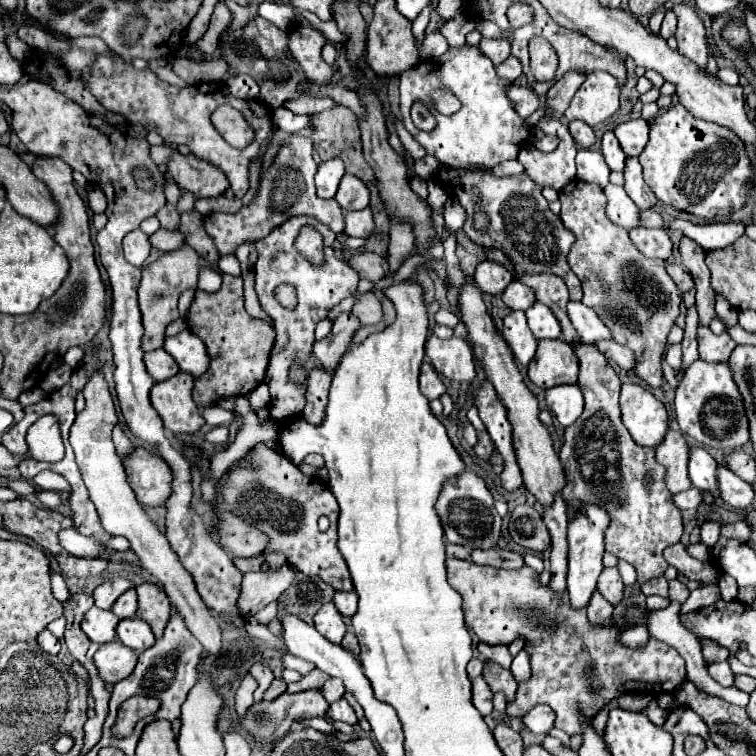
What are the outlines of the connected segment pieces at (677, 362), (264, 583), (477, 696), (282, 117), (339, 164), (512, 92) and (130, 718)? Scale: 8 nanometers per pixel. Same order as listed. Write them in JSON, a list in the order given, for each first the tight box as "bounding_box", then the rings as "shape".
[{"bounding_box":[666,344,682,368],"shape":[[[674,344],[670,346],[670,350],[666,352],[666,360],[672,368],[682,368],[682,350],[680,350],[680,344]]]},{"bounding_box":[238,566,294,616],"shape":[[[282,566],[278,572],[246,572],[242,580],[242,594],[238,606],[244,616],[252,616],[266,604],[278,600],[278,596],[292,584],[294,568]]]},{"bounding_box":[472,676,492,716],"shape":[[[478,676],[476,680],[472,680],[472,702],[482,716],[488,716],[492,712],[492,692],[484,676]]]},{"bounding_box":[274,108,310,132],"shape":[[[278,108],[274,110],[274,122],[278,124],[280,130],[286,130],[286,132],[298,132],[302,130],[306,124],[308,124],[310,116],[298,116],[298,114],[292,114],[288,108]]]},{"bounding_box":[316,158,346,198],"shape":[[[332,158],[332,160],[322,162],[318,166],[318,172],[316,172],[318,196],[320,198],[334,198],[344,172],[346,172],[344,170],[344,162],[340,158]]]},{"bounding_box":[508,84,540,118],"shape":[[[512,84],[512,88],[508,88],[508,98],[514,102],[514,108],[522,118],[530,116],[540,106],[540,98],[530,88],[522,88],[516,84]]]},{"bounding_box":[114,696,160,736],"shape":[[[132,696],[132,698],[128,698],[118,710],[118,720],[116,720],[114,732],[118,736],[128,734],[138,720],[154,714],[158,710],[158,706],[160,706],[160,702],[156,698],[146,698],[146,696]]]}]

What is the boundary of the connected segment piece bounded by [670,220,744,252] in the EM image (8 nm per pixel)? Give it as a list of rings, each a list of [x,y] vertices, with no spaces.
[[[674,220],[670,228],[682,230],[688,238],[698,242],[706,252],[720,250],[736,242],[744,234],[744,224],[738,222],[712,222],[712,224],[692,224],[688,220]]]

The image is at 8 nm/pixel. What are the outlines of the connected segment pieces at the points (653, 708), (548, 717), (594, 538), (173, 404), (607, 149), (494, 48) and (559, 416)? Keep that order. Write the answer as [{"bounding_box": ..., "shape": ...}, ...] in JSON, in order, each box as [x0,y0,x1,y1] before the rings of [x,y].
[{"bounding_box":[646,700,666,726],"shape":[[[652,700],[652,702],[648,704],[648,708],[646,708],[646,716],[648,716],[648,718],[650,718],[650,722],[654,722],[656,726],[662,726],[662,724],[664,724],[664,720],[666,720],[666,718],[664,718],[666,714],[658,708],[658,704],[656,704],[654,700]]]},{"bounding_box":[524,706,554,734],"shape":[[[534,706],[524,718],[524,724],[538,734],[548,734],[550,728],[554,726],[554,712],[550,706]]]},{"bounding_box":[568,504,610,608],"shape":[[[586,504],[578,508],[572,518],[568,520],[568,596],[572,608],[586,608],[592,592],[596,590],[596,580],[602,572],[602,554],[604,554],[604,532],[610,524],[608,510],[596,506],[596,504]]]},{"bounding_box":[150,372,204,434],"shape":[[[178,372],[164,382],[156,382],[150,390],[150,402],[154,410],[160,414],[164,428],[174,434],[194,434],[204,426],[202,414],[190,394],[192,384],[192,376]]]},{"bounding_box":[602,130,626,170],"shape":[[[610,130],[604,132],[604,136],[602,136],[602,154],[604,154],[604,160],[610,166],[610,170],[622,170],[624,168],[626,154],[620,148],[614,132],[610,132]]]},{"bounding_box":[478,38,510,64],"shape":[[[482,38],[478,48],[494,64],[500,64],[500,62],[504,62],[510,56],[510,44],[506,40],[502,40],[502,38]]]},{"bounding_box":[546,384,584,426],"shape":[[[562,384],[546,390],[546,406],[562,426],[570,426],[578,420],[584,408],[582,392],[576,384]]]}]

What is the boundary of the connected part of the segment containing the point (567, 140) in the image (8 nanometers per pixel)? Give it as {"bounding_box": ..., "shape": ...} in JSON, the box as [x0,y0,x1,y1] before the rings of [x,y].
{"bounding_box":[516,120,576,190],"shape":[[[540,120],[538,126],[546,132],[546,134],[552,134],[552,136],[558,136],[560,138],[560,144],[554,152],[543,153],[532,146],[524,146],[520,149],[516,158],[522,166],[524,166],[524,172],[540,186],[552,186],[554,190],[562,190],[574,176],[576,176],[576,164],[574,164],[574,156],[576,156],[576,144],[566,128],[566,124],[562,124],[560,120]]]}

